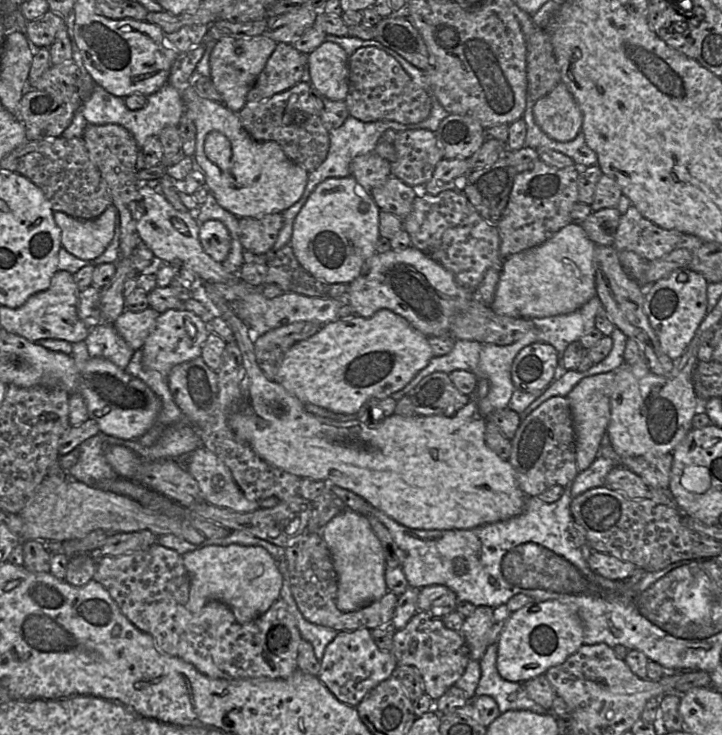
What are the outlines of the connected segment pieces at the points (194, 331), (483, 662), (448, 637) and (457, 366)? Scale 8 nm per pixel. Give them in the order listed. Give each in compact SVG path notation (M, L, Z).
M168 309L159 314L155 327L146 338L142 350L142 365L168 378L172 368L201 357L210 329L199 316L188 310Z
M497 642L488 645L486 652L479 661L481 676L475 691L475 696L488 695L498 706L499 712L508 710L528 710L537 714L545 714L546 709L539 708L524 690L522 683L503 679L496 668Z
M417 611L404 628L395 632L390 652L398 665L416 668L423 678L425 694L434 700L440 698L460 679L471 660L464 636L448 629L441 619L423 611Z
M455 340L453 349L446 355L433 357L429 364L417 373L417 375L401 390L390 396L398 401L426 376L434 372L447 374L455 370L477 372L482 344L477 341Z

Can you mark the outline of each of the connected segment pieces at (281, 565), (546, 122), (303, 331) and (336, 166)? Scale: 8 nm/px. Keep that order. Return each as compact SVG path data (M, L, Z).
M281 551L278 560L278 569L282 576L280 598L289 606L290 612L296 619L302 638L312 645L317 660L321 662L326 646L336 637L338 631L311 623L304 618L292 595L289 583L289 571Z
M563 83L537 100L533 117L539 128L557 142L572 141L581 131L583 115Z
M295 322L254 336L254 353L259 368L269 380L276 376L287 351L297 342L308 339L322 325L315 322Z
M326 35L325 41L333 42L338 44L340 47L342 47L347 55L350 57L357 49L361 47L366 46L373 46L378 48L379 50L382 50L389 56L393 57L404 69L404 71L411 77L412 81L418 85L420 88L422 88L427 95L429 96L431 100L431 111L429 116L422 122L414 123L414 124L402 124L395 121L374 121L374 122L362 122L351 115L347 117L347 119L344 121L344 123L338 127L337 129L334 129L329 132L329 150L326 159L324 162L318 166L315 170L309 173L308 175L308 181L306 188L304 190L303 195L301 198L293 204L291 207L289 207L287 210L282 212L283 214L283 227L281 228L278 238L272 248L272 250L269 252L268 255L268 261L270 258L274 257L274 254L283 248L285 245L290 244L290 239L292 237L293 233L293 224L294 221L303 208L304 204L306 203L308 197L310 194L314 191L316 186L326 180L327 178L343 178L350 176L350 163L351 161L359 155L364 155L370 152L373 152L377 143L380 141L380 137L382 133L386 130L394 130L396 132L405 131L405 130L417 130L417 129L426 129L430 130L432 132L435 132L438 129L438 126L440 122L448 115L448 112L443 108L443 106L438 101L437 97L435 96L432 88L430 87L429 83L427 82L424 73L422 70L416 68L411 63L406 61L404 58L402 58L400 55L398 55L393 50L387 48L386 46L382 45L380 42L378 42L375 39L372 40L362 40L356 37L350 37L350 36L335 36L335 35Z

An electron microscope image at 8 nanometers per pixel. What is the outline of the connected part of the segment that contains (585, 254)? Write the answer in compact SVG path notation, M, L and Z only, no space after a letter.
M580 225L565 226L544 243L505 259L490 308L512 318L545 318L572 313L596 296L594 244Z

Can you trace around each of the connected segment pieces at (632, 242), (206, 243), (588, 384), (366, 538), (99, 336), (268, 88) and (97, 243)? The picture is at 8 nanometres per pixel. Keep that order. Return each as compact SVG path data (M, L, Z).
M631 205L620 217L612 246L617 252L631 251L652 262L677 249L682 235L677 230L658 227Z
M208 220L200 224L199 240L205 252L215 261L223 263L231 248L231 236L227 227L219 220Z
M614 371L580 380L565 397L569 403L575 433L576 465L579 472L586 470L598 457L602 439L610 422L610 394Z
M346 508L322 528L321 535L337 573L336 606L340 611L359 610L387 593L384 551L366 516Z
M100 323L91 328L85 343L90 358L107 359L121 369L127 367L134 354L112 323Z
M277 43L264 69L259 74L254 86L248 92L246 104L256 104L269 99L273 95L286 91L304 78L307 66L307 55L297 51L291 44Z
M112 204L92 220L81 220L61 211L54 211L54 220L61 230L61 246L80 259L95 260L114 237L117 211Z

